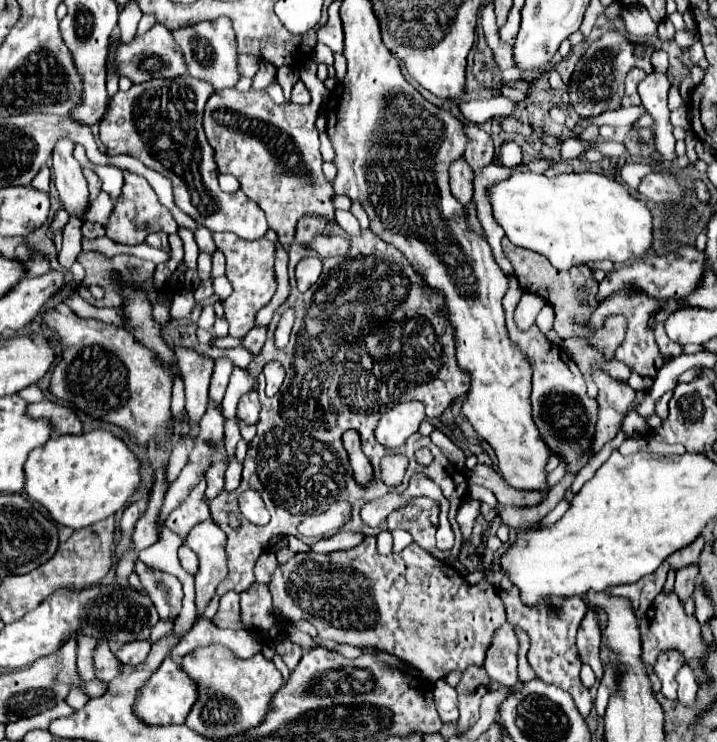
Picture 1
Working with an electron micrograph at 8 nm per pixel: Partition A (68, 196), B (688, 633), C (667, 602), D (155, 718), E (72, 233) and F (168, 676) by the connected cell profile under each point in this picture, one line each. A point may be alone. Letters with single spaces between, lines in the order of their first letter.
A
B C
D F
E

